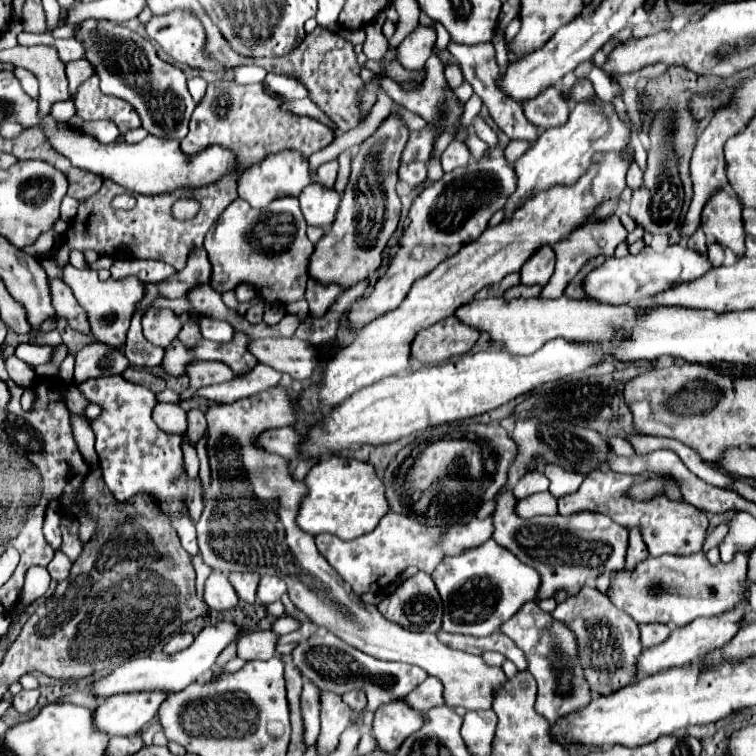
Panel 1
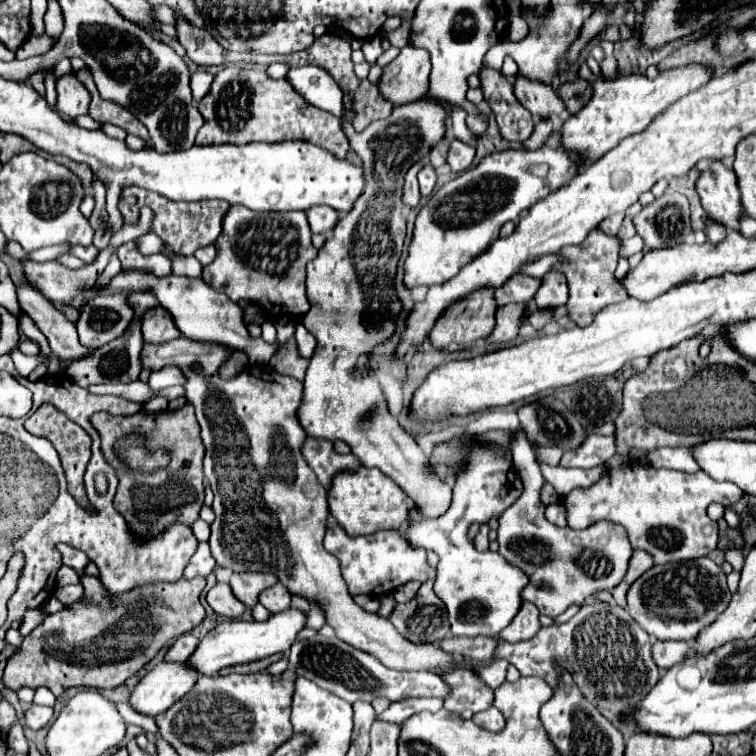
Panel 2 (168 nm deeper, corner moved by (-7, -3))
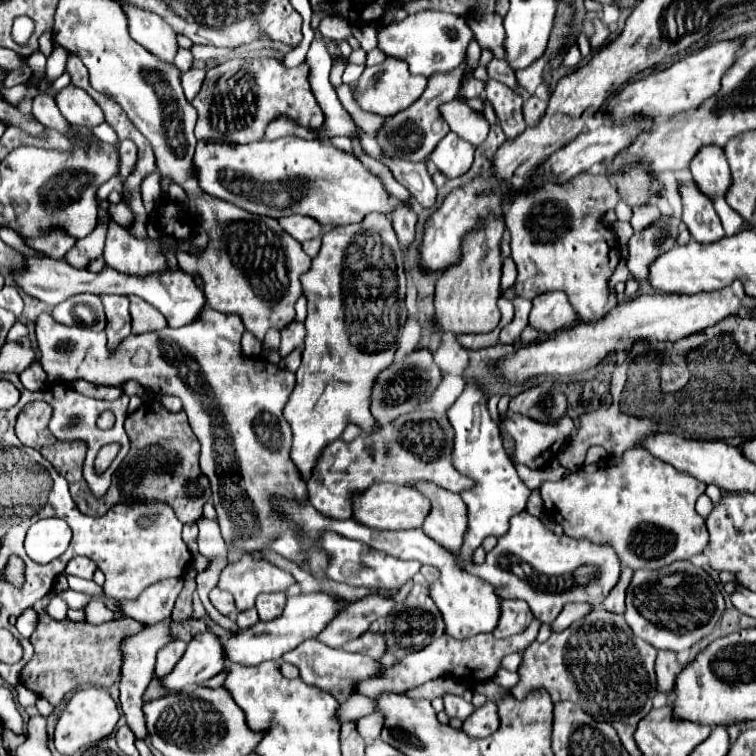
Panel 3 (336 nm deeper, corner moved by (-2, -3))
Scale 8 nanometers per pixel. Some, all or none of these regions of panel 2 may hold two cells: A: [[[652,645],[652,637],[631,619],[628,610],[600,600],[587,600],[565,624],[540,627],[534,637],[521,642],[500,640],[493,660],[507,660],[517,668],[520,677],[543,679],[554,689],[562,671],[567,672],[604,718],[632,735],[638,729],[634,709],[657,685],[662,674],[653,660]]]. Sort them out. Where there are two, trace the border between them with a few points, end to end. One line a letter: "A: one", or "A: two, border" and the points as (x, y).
A: one

